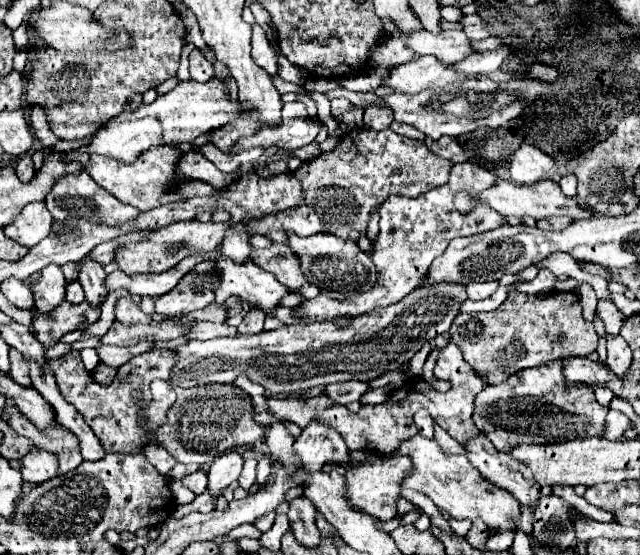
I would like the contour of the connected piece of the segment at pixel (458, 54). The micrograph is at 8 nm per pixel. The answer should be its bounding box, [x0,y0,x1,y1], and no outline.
[405,30,471,64]

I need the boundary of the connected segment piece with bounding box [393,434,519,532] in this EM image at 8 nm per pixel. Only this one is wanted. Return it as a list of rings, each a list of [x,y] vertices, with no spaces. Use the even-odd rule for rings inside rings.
[[[415,434],[413,438],[401,442],[401,446],[393,454],[405,454],[413,462],[413,468],[401,480],[401,486],[427,494],[439,510],[449,512],[457,520],[467,518],[473,522],[479,518],[491,530],[497,530],[497,532],[515,528],[515,520],[519,518],[519,502],[515,500],[515,496],[503,488],[497,488],[495,484],[489,484],[469,464],[469,460],[465,460],[465,456],[445,456],[435,440],[429,440],[421,434]]]

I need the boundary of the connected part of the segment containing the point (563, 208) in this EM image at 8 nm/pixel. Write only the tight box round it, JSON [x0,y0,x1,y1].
[455,178,591,220]

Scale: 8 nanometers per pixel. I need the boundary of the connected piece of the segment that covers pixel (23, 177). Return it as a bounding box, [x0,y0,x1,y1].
[17,156,35,182]

